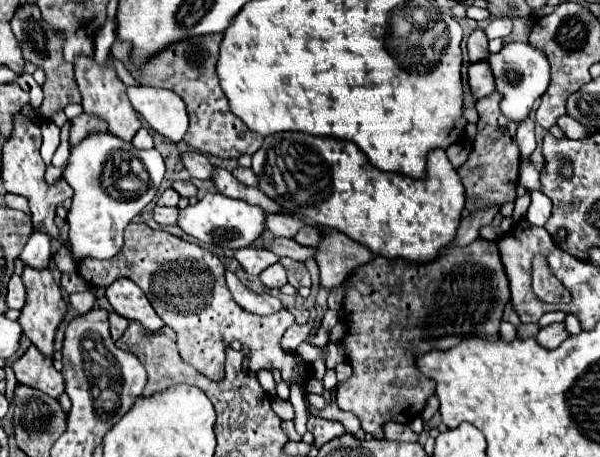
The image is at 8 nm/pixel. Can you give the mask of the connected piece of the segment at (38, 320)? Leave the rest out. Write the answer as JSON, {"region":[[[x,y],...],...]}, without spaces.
{"region":[[[25,266],[23,268],[23,274],[21,274],[21,280],[25,284],[25,290],[27,290],[27,300],[25,300],[25,306],[21,308],[21,316],[19,316],[19,324],[23,328],[23,332],[29,336],[29,340],[43,352],[43,354],[49,354],[53,356],[53,338],[55,338],[55,330],[59,326],[59,322],[63,320],[65,316],[65,310],[67,310],[67,302],[63,300],[61,296],[61,290],[59,286],[55,284],[53,280],[53,274],[49,268],[33,268],[33,266]]]}

